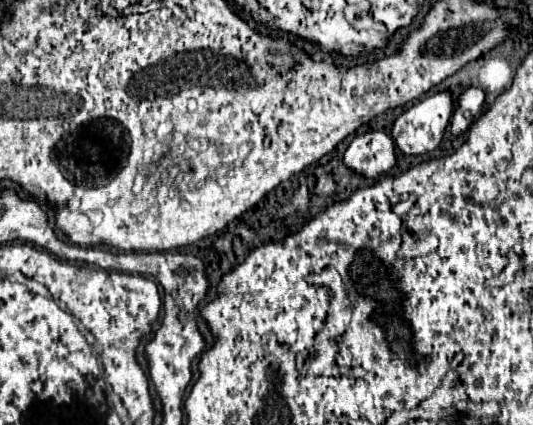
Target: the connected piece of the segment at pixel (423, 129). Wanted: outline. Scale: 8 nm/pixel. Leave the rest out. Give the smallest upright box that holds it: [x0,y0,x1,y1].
[392,93,454,155]

